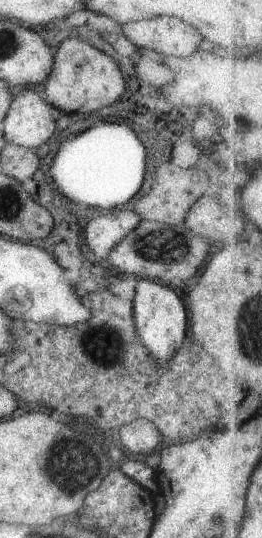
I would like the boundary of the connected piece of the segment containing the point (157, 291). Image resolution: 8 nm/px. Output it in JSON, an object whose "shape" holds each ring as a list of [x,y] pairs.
{"shape":[[[151,280],[136,281],[132,298],[134,330],[155,362],[167,362],[185,338],[187,314],[175,290]]]}

